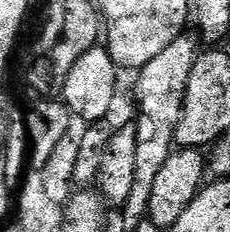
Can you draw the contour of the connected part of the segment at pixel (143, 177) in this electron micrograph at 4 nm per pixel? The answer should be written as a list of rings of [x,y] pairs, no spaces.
[[[182,36],[159,52],[151,63],[145,65],[138,73],[135,86],[135,98],[139,114],[135,117],[137,125],[137,156],[135,156],[135,181],[126,205],[145,208],[150,202],[155,179],[162,166],[170,157],[175,143],[186,86],[190,80],[191,70],[199,53],[199,46],[194,38]]]

